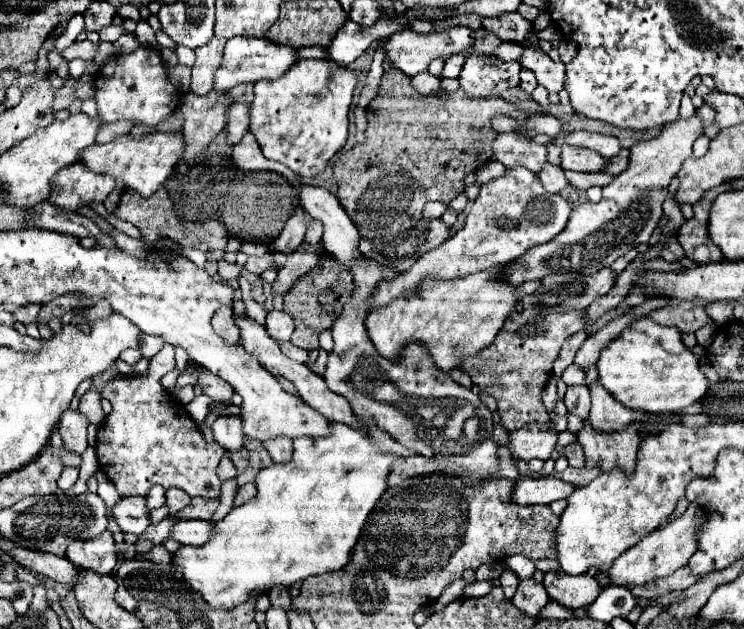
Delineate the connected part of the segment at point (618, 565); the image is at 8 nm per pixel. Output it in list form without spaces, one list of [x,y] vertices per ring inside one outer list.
[[[690,504],[688,510],[672,520],[668,526],[654,530],[652,534],[648,534],[644,540],[640,540],[640,544],[632,546],[632,550],[624,552],[624,556],[618,556],[610,570],[606,572],[608,580],[612,586],[644,586],[656,578],[662,576],[670,576],[674,570],[686,566],[688,558],[692,556],[692,552],[696,550],[696,528],[700,528],[700,520],[704,518],[704,514],[700,512],[700,508],[696,508],[696,504]]]

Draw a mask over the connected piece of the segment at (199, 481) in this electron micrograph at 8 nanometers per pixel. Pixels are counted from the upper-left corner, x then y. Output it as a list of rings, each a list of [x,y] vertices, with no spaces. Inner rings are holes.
[[[166,344],[152,360],[146,372],[134,374],[130,378],[114,378],[104,390],[102,396],[110,400],[112,412],[106,416],[104,426],[98,430],[98,464],[100,470],[110,478],[110,482],[116,486],[120,496],[146,496],[148,490],[154,484],[160,484],[164,490],[168,488],[180,488],[188,496],[202,496],[202,498],[218,498],[220,496],[220,480],[216,476],[218,462],[222,458],[224,448],[220,444],[210,444],[202,438],[200,428],[190,418],[190,414],[178,404],[176,398],[172,398],[170,392],[166,392],[160,384],[160,378],[174,370],[174,348]]]

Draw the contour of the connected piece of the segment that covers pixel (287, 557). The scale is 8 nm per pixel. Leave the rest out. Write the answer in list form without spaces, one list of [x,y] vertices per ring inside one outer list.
[[[364,422],[364,430],[362,432],[354,432],[352,428],[348,428],[346,424],[332,424],[332,436],[330,438],[308,438],[308,436],[302,436],[300,440],[294,440],[294,458],[292,462],[288,464],[272,464],[264,470],[258,472],[254,484],[256,484],[256,496],[248,502],[244,502],[240,508],[232,508],[224,520],[216,522],[216,534],[204,544],[204,546],[182,546],[180,550],[176,550],[172,554],[172,566],[182,572],[182,578],[184,582],[198,594],[204,596],[204,600],[212,606],[212,608],[224,608],[224,610],[232,610],[240,604],[244,604],[250,596],[260,596],[260,594],[266,594],[270,592],[274,586],[284,586],[284,588],[290,588],[294,586],[296,582],[300,580],[306,580],[308,576],[318,576],[318,574],[326,574],[326,572],[334,572],[334,570],[340,570],[348,564],[350,560],[350,550],[352,546],[356,544],[358,536],[360,536],[360,530],[368,518],[368,514],[372,512],[374,504],[380,500],[380,496],[386,492],[386,476],[390,472],[390,464],[396,460],[396,458],[406,458],[410,456],[410,452],[406,448],[402,448],[402,444],[396,444],[396,440],[392,440],[388,434],[380,432],[380,436],[376,436],[376,432],[380,432],[374,422]]]

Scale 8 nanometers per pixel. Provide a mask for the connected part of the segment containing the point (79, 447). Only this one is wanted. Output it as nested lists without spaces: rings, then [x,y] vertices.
[[[68,410],[62,414],[60,424],[58,424],[58,432],[60,432],[60,436],[64,440],[64,448],[68,452],[74,452],[74,454],[86,452],[86,448],[88,448],[86,428],[88,428],[88,420],[78,410],[76,412]]]

